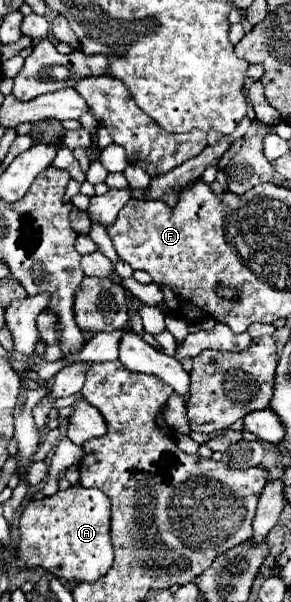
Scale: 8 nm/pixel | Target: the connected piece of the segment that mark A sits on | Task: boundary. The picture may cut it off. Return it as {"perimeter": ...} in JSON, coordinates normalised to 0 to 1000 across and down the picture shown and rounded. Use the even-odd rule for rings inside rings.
{"perimeter":[[[261,806],[261,809],[234,809],[227,816],[199,816],[179,826],[103,829],[62,865],[62,889],[69,889],[69,902],[62,902],[55,939],[69,945],[144,942],[220,965],[316,968],[344,962],[392,932],[392,915],[378,899],[378,832],[344,812],[296,812],[282,806]]]}

